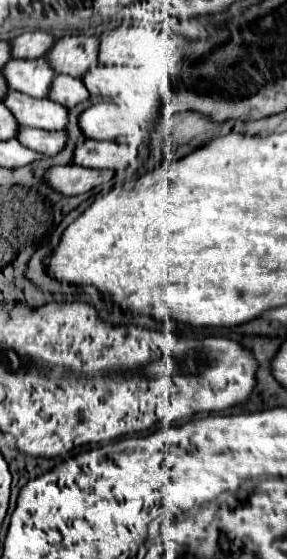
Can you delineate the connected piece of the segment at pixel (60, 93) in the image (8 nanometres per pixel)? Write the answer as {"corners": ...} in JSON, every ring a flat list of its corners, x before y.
{"corners":[[58,75,54,79,50,99,66,105,66,107,76,107,82,101,90,99,90,91,86,89,82,79,70,77,70,75]]}

